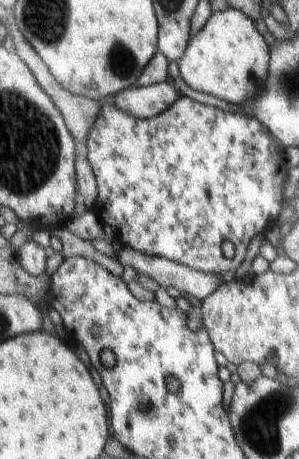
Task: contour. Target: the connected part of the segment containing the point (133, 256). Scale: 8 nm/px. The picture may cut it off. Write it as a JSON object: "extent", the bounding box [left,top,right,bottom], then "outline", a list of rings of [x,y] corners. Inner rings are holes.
{"extent":[110,245,222,303],"outline":[[[125,245],[119,252],[114,251],[113,256],[110,257],[116,259],[123,269],[132,268],[138,275],[153,278],[160,287],[172,284],[182,294],[188,293],[197,298],[198,303],[210,296],[216,287],[222,284],[218,275],[204,274],[165,258],[147,255],[128,245]]]}

